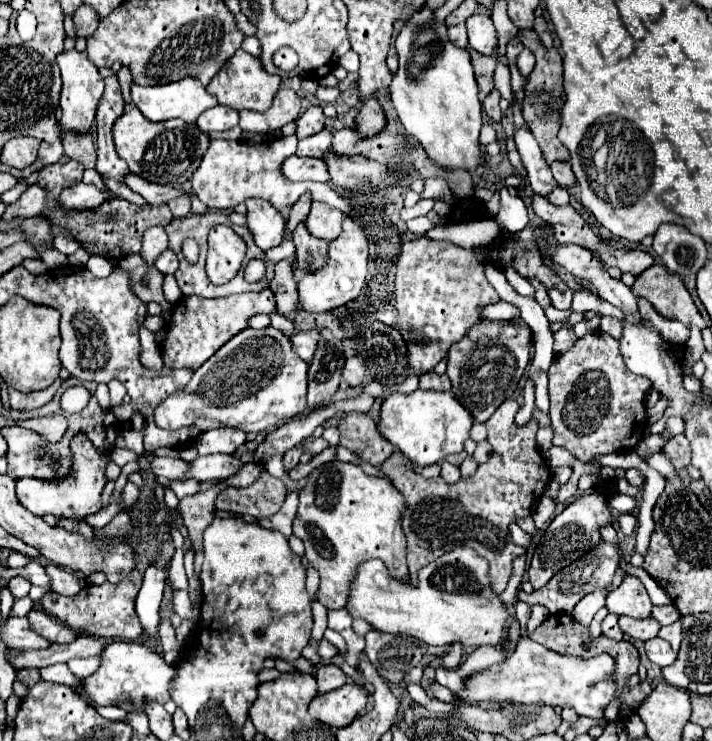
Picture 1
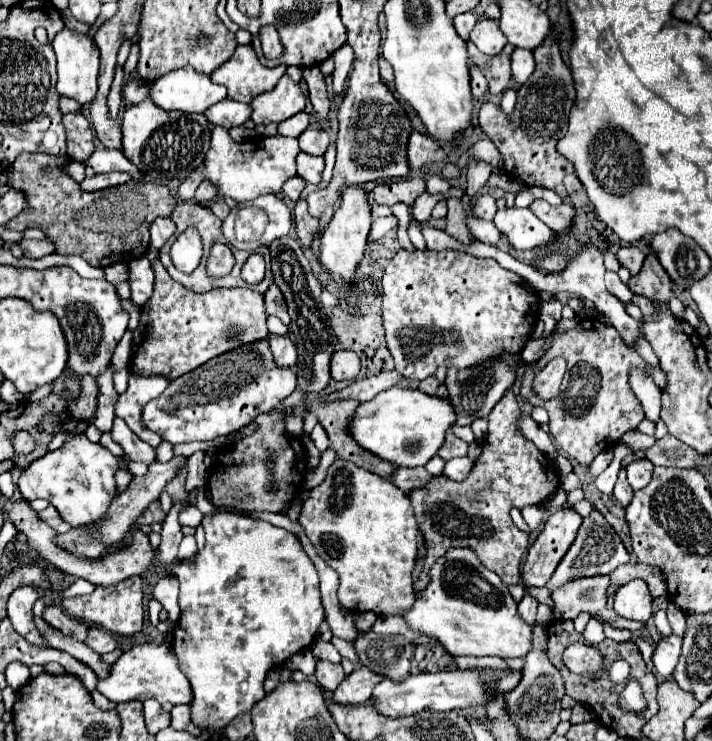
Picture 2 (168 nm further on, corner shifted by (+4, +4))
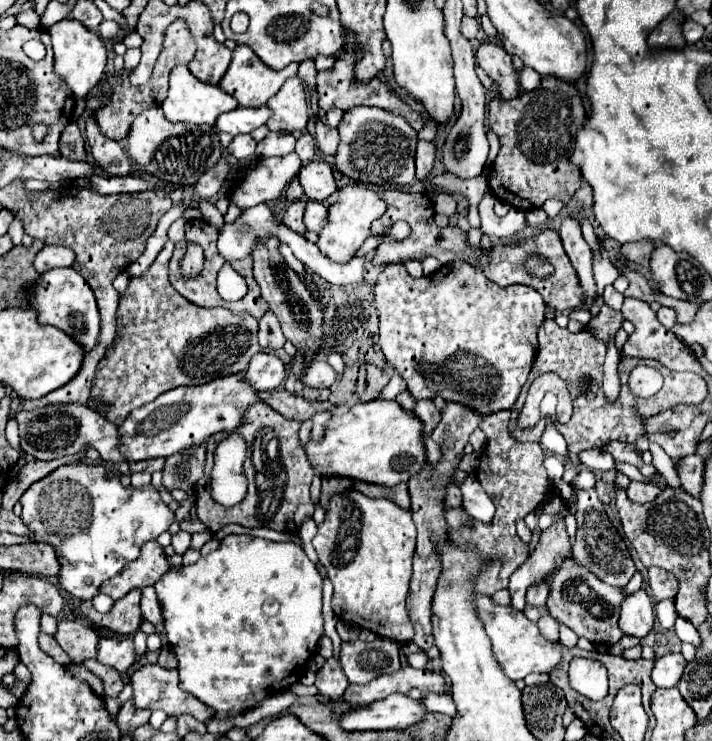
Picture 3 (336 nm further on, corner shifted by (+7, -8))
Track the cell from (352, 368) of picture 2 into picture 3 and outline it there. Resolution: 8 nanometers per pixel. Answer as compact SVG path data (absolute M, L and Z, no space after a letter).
M315 358L301 374L301 382L311 388L331 388L337 380L335 370L327 364L327 360Z

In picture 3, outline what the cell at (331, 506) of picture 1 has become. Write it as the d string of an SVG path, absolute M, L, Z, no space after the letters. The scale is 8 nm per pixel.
M357 490L333 496L325 522L319 524L313 548L327 568L333 582L333 612L377 636L395 642L411 642L413 624L409 620L405 598L411 580L411 562L415 554L415 522L411 512L403 512L391 500L367 498Z

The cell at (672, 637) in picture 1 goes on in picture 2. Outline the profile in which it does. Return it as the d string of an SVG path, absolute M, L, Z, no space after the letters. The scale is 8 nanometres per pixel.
M668 604L668 622L672 626L672 632L676 636L682 636L684 630L686 630L686 614L678 608L674 608L672 604Z

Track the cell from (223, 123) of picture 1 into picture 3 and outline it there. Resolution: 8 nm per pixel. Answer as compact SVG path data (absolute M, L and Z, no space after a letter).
M267 106L235 108L235 110L219 116L219 120L215 122L215 128L221 132L227 132L231 136L237 136L237 134L253 132L255 128L267 124L269 118L271 118L271 110Z

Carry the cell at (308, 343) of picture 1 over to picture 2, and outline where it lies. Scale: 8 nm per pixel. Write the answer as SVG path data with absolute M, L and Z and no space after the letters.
M276 336L270 340L270 348L274 352L274 358L282 366L294 366L298 358L298 348L288 336Z

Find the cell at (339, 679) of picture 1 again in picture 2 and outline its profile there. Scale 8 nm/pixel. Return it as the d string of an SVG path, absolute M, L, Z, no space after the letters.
M318 660L316 662L316 682L324 690L332 692L342 680L344 680L344 670L342 670L340 664L332 664L328 660Z

